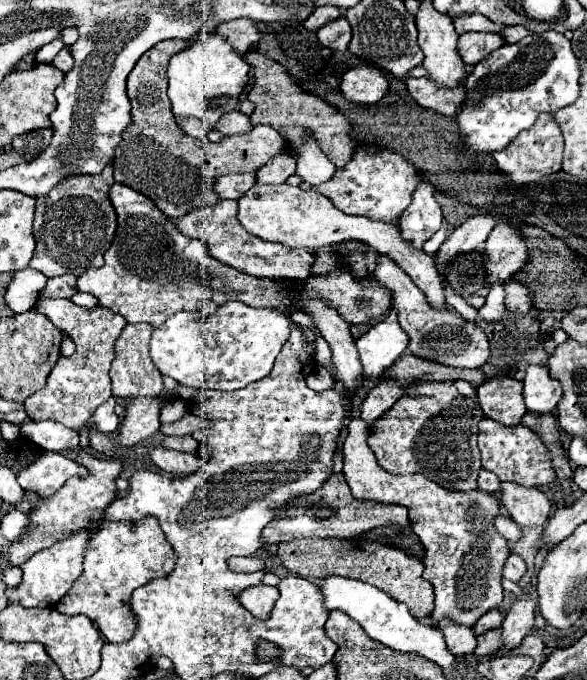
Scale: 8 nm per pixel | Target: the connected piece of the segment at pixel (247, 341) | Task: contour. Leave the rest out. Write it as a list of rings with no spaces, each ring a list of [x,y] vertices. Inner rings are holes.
[[[226,301],[206,319],[200,311],[170,315],[152,331],[150,357],[162,375],[176,379],[180,385],[236,391],[272,371],[274,359],[288,341],[292,325],[292,319],[280,309],[250,307],[240,301]]]

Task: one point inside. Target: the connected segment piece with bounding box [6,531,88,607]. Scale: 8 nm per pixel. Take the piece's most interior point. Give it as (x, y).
(48, 575)

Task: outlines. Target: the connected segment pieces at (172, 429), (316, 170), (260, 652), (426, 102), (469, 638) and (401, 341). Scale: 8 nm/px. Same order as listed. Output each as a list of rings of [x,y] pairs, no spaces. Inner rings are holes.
[[[190,413],[190,415],[186,415],[184,419],[180,419],[180,421],[176,421],[176,423],[162,425],[160,431],[162,431],[164,435],[192,435],[192,433],[196,433],[196,431],[202,429],[204,425],[208,425],[204,417]]]
[[[310,133],[304,135],[304,143],[296,147],[296,175],[308,185],[320,185],[334,175],[334,163],[322,153],[316,139]]]
[[[260,641],[258,645],[256,645],[256,661],[262,661],[262,663],[268,663],[268,661],[274,661],[274,659],[278,659],[282,655],[282,651],[280,651],[280,647],[276,647],[274,643],[270,643],[270,641]]]
[[[408,77],[404,83],[416,103],[426,109],[434,109],[442,115],[456,115],[460,109],[460,99],[464,97],[462,85],[454,89],[440,89],[428,77]]]
[[[444,619],[444,623],[440,623],[440,631],[444,633],[448,651],[456,659],[462,659],[462,657],[474,653],[474,649],[476,649],[476,635],[474,635],[474,631],[470,627],[460,627],[460,625],[448,623],[448,619]]]
[[[396,311],[376,325],[372,325],[364,335],[355,340],[355,346],[362,363],[362,377],[366,381],[378,379],[384,369],[388,369],[406,349],[408,335],[396,319]]]

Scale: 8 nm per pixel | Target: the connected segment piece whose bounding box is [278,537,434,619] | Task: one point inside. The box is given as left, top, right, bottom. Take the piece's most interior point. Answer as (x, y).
(391, 570)

